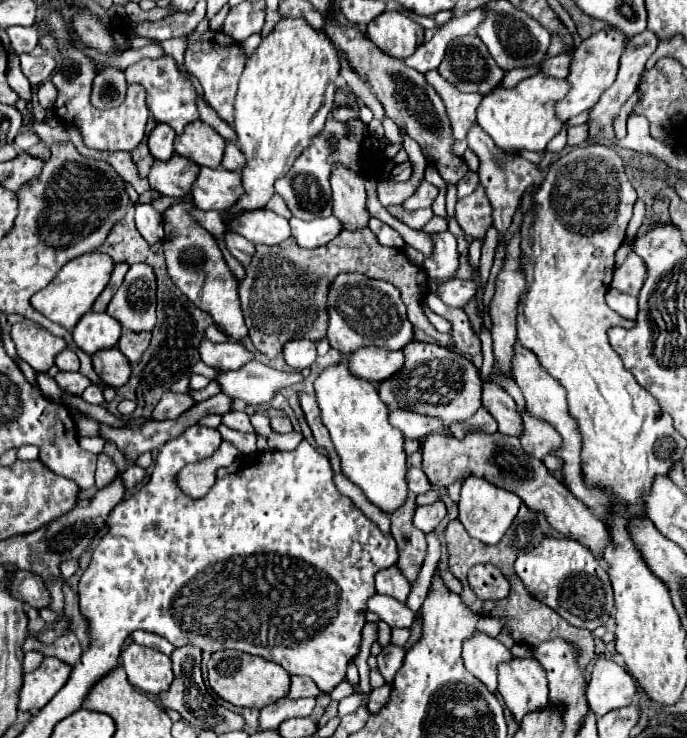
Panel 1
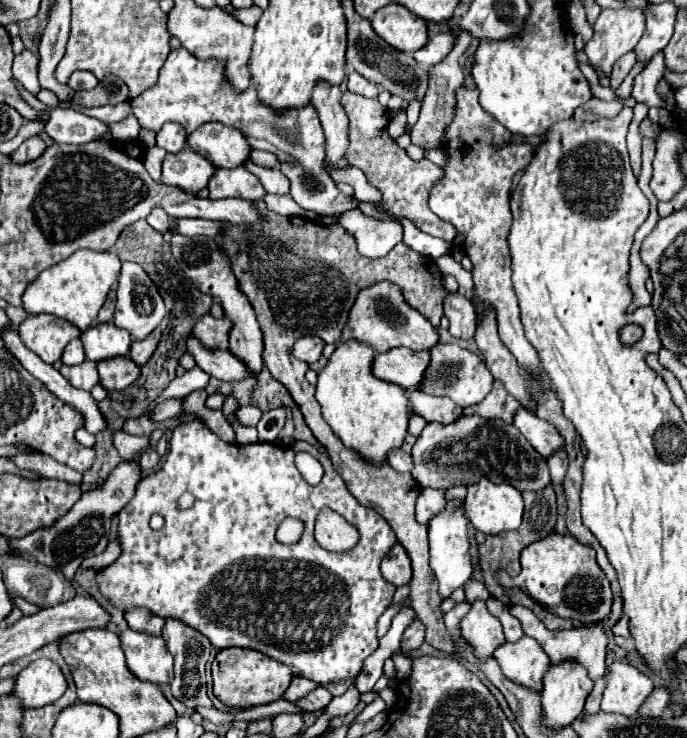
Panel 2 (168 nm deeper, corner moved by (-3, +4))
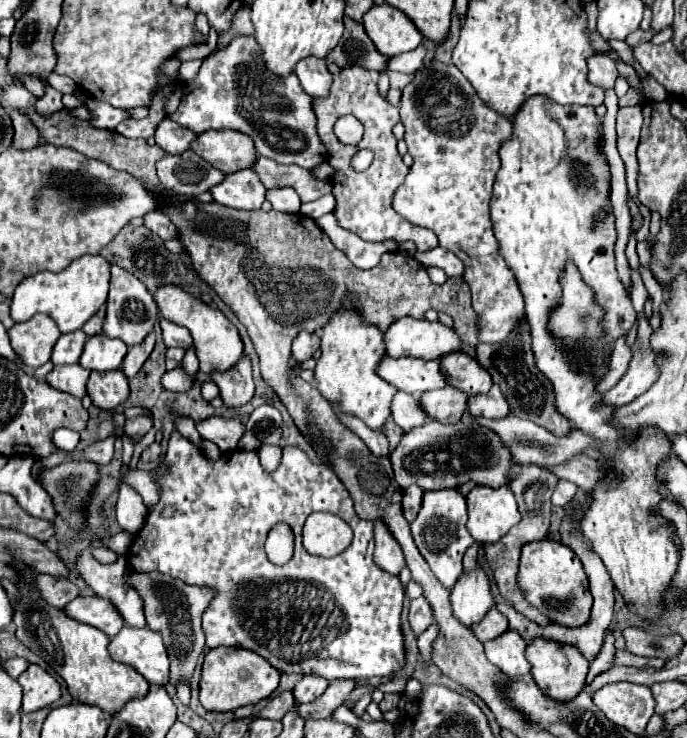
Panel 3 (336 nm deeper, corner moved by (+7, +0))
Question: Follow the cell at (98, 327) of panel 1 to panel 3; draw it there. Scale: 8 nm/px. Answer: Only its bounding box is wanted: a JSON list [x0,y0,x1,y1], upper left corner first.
[80,335,126,371]

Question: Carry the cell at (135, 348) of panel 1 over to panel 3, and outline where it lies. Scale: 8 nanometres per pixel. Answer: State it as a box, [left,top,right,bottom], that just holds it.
[122,333,154,377]

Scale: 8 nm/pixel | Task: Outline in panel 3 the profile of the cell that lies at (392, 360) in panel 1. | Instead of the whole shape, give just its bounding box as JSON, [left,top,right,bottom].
[378,357,448,395]

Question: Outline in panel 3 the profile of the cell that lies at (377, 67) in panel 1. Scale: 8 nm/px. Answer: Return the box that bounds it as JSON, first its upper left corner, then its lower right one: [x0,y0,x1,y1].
[328,17,388,71]

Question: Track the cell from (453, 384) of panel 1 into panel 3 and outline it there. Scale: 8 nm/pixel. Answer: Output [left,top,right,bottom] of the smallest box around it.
[442,351,492,393]

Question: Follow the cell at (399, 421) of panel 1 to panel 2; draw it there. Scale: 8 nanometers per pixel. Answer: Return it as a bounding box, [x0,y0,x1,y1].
[408,391,462,423]

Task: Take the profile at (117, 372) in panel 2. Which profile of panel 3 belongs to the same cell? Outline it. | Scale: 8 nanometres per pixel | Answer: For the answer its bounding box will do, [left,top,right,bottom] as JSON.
[86,369,130,411]

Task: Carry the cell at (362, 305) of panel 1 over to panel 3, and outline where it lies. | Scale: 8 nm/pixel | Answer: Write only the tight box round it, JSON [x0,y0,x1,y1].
[384,317,460,359]

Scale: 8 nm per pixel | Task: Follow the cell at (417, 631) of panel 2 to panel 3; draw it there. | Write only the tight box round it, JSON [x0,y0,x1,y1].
[408,597,434,635]

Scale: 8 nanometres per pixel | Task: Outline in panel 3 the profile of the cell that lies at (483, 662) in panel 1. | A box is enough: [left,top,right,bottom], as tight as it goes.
[450,563,496,627]

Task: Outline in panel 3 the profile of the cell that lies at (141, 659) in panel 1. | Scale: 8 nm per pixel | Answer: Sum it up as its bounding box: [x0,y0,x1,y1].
[108,627,168,683]

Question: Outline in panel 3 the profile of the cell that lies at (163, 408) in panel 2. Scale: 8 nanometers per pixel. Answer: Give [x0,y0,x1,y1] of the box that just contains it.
[124,417,152,445]

